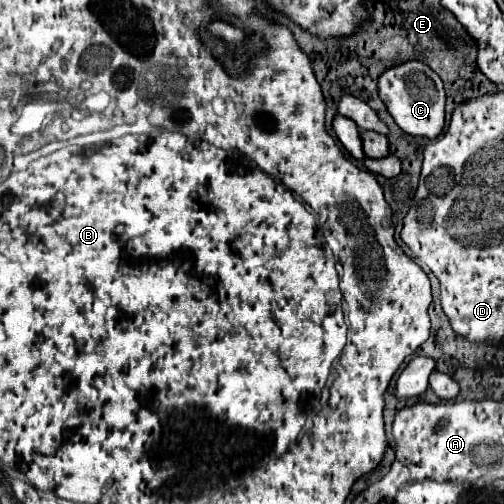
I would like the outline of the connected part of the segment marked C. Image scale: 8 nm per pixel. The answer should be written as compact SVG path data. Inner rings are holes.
M418 60L402 62L394 68L388 68L378 78L378 94L384 100L388 112L396 120L396 124L412 134L412 136L424 136L424 138L436 138L444 128L444 86L440 76Z

